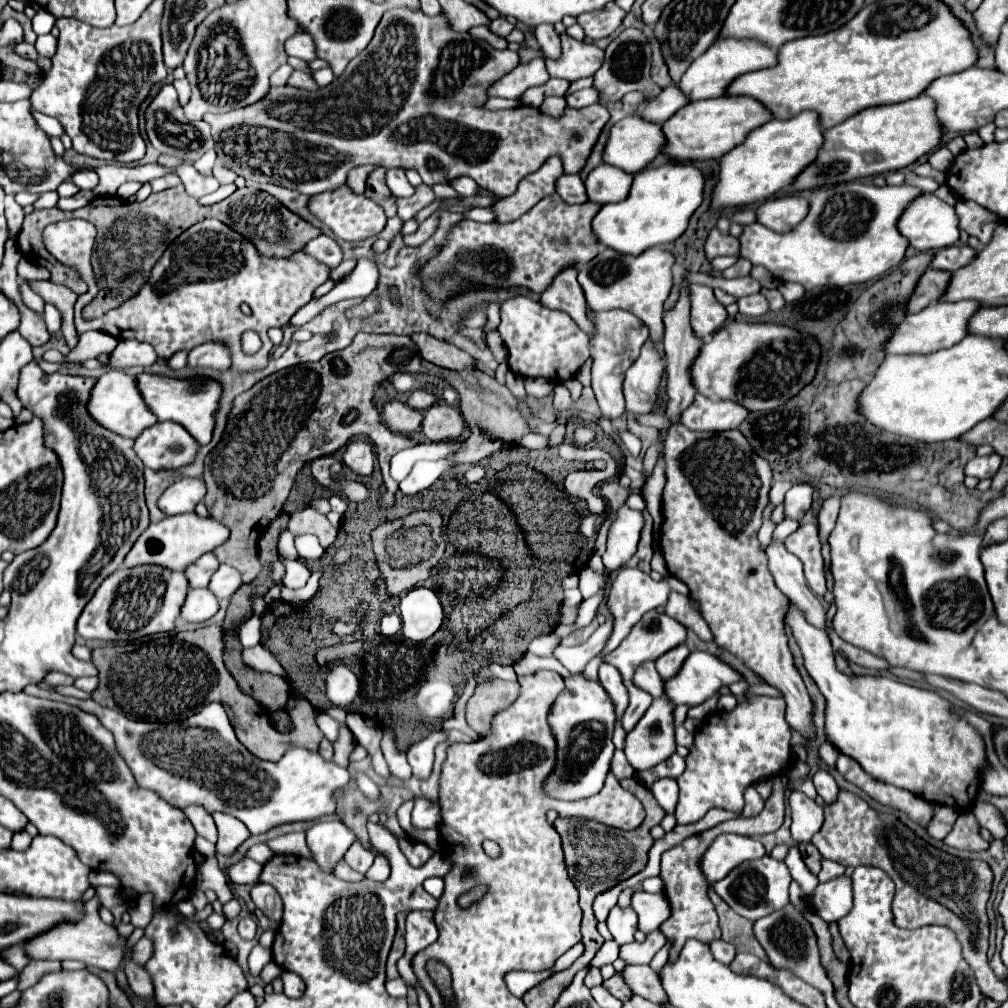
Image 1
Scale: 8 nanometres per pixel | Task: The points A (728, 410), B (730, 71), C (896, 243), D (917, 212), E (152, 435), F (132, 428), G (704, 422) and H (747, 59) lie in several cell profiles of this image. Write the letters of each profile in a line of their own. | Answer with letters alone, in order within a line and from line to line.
A G
B H
C
D
E
F

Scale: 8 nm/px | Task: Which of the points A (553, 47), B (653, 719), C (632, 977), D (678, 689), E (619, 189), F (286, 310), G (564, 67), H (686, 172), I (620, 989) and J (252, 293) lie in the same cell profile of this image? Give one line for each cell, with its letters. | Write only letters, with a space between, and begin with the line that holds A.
A
B
C
D
E
F J
G
H
I

